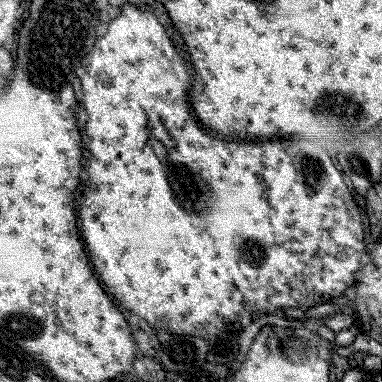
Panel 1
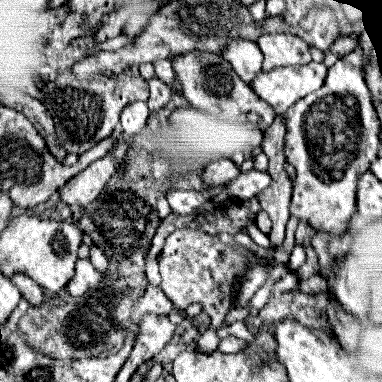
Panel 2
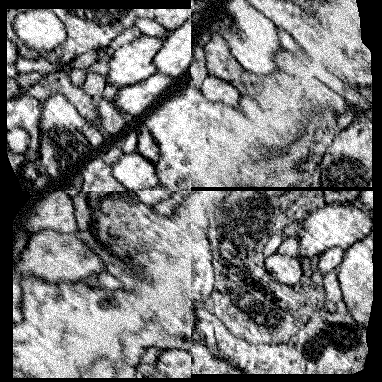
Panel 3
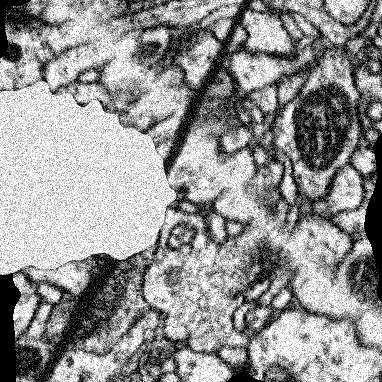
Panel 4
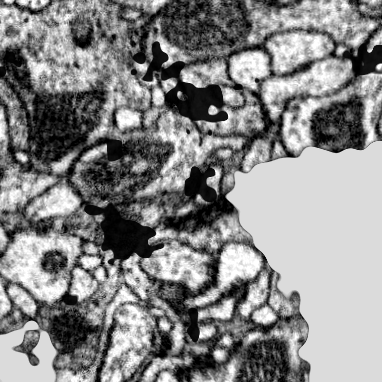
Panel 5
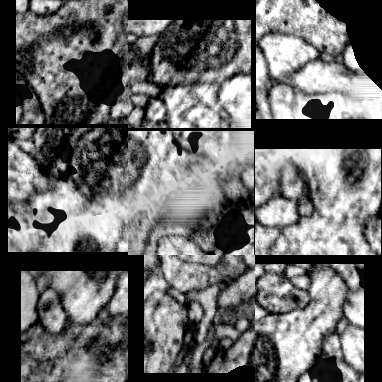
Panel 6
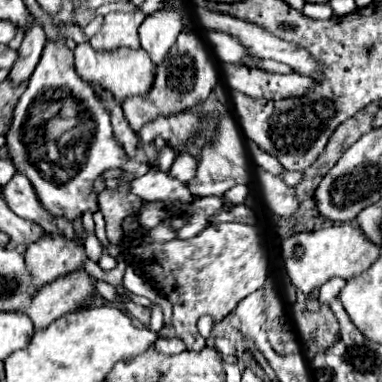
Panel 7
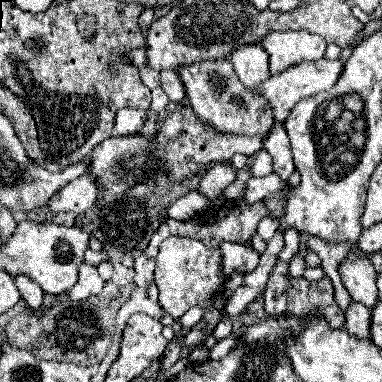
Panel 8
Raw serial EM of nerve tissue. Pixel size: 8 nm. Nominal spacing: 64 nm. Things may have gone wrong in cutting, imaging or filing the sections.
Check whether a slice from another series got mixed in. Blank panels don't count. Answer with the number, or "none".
1

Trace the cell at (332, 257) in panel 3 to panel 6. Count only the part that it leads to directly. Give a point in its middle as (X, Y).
(50, 311)

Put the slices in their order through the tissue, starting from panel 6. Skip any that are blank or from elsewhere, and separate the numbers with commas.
6, 5, 8, 2, 7, 4, 3

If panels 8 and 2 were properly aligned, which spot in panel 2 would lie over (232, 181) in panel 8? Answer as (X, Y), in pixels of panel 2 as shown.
(230, 178)

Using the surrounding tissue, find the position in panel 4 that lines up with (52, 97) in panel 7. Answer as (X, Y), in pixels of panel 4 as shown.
(332, 91)

